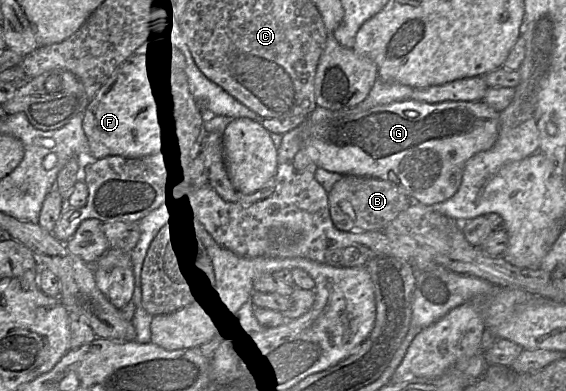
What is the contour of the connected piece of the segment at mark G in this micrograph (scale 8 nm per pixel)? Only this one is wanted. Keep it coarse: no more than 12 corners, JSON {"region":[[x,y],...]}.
{"region":[[482,100],[393,102],[301,125],[327,171],[437,205],[494,146]]}

